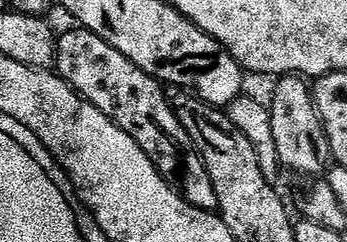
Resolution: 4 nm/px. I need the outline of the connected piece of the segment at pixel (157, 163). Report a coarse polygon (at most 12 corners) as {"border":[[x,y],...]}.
{"border":[[82,26],[58,75],[185,202],[219,206],[167,88]]}

